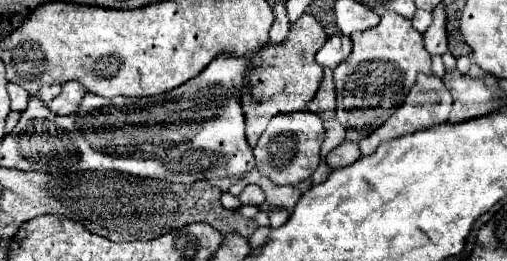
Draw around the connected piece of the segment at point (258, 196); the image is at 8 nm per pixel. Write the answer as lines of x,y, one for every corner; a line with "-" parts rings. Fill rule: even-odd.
246,185
244,191
240,193
240,201
242,205
260,205
264,203
264,193
258,185

